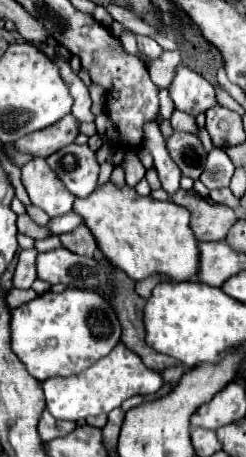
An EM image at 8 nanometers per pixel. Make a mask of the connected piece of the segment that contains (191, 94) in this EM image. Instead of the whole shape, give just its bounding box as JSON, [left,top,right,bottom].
[168,66,216,116]

